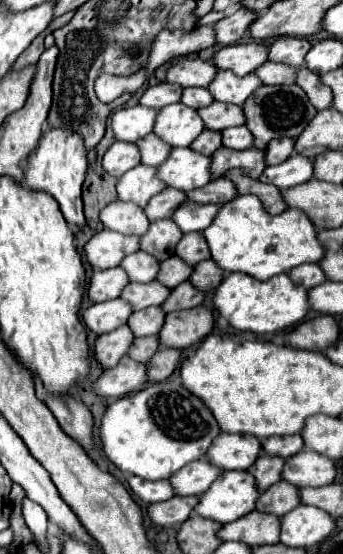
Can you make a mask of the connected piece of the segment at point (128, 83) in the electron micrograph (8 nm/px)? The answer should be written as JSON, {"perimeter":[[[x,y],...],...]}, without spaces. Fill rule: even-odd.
{"perimeter":[[[139,70],[139,72],[135,72],[133,76],[127,76],[127,78],[101,74],[97,78],[97,82],[95,82],[95,92],[97,92],[97,96],[99,96],[101,102],[113,102],[123,92],[135,92],[135,90],[139,90],[145,82],[147,82],[145,70]]]}

